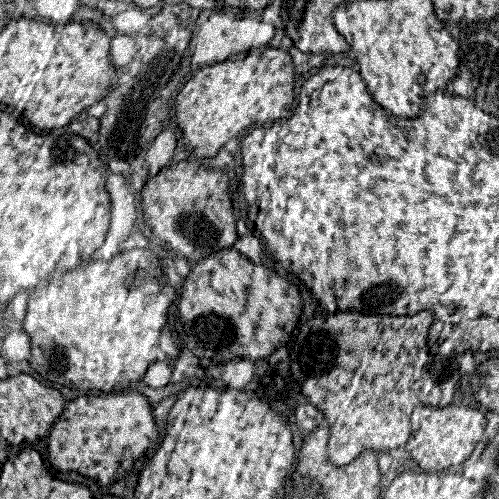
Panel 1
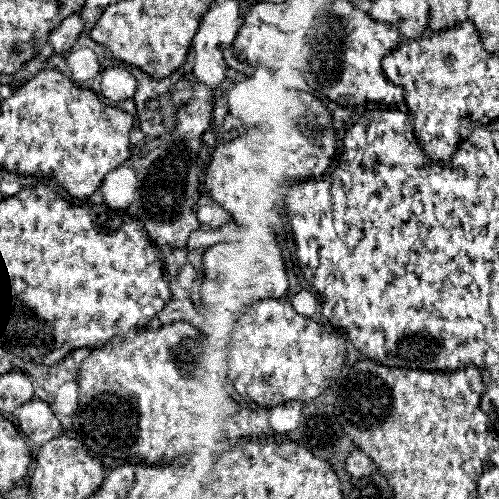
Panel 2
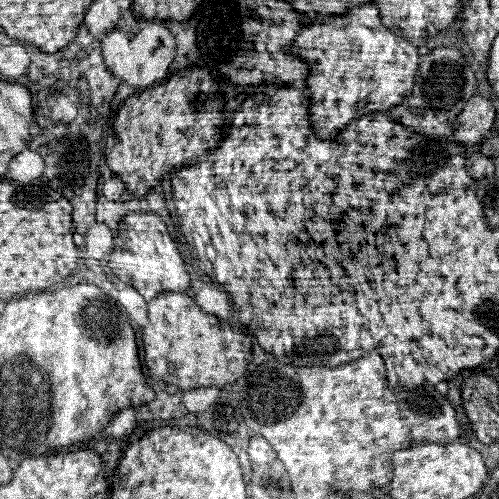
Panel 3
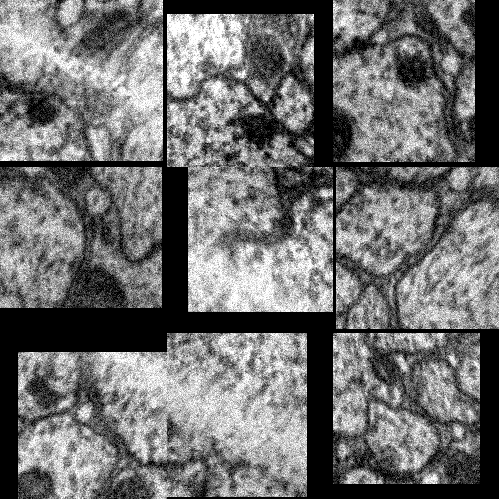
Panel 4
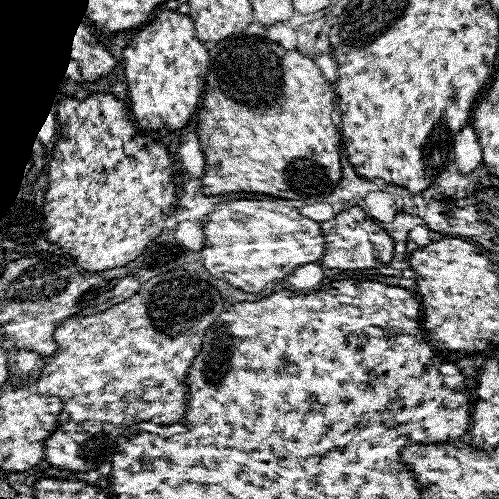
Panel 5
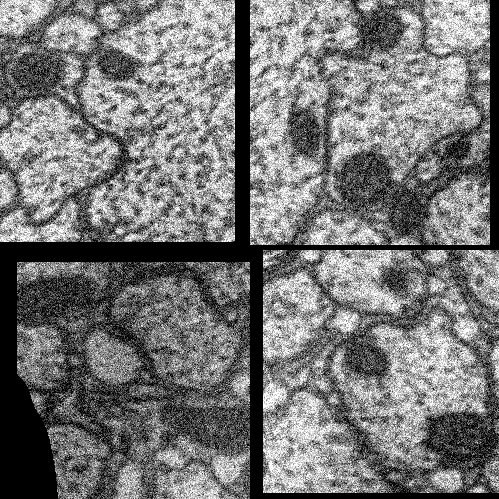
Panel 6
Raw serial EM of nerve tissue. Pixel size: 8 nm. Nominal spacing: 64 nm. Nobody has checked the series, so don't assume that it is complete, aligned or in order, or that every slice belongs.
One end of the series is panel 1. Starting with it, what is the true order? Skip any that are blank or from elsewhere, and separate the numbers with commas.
1, 4, 6, 2, 3, 5

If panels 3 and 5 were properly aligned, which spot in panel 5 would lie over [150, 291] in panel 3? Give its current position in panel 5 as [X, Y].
[329, 231]

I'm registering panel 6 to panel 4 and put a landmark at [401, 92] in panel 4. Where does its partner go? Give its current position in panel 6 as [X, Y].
[388, 369]

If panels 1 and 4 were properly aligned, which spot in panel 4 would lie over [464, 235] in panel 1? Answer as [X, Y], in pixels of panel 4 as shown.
[226, 378]

